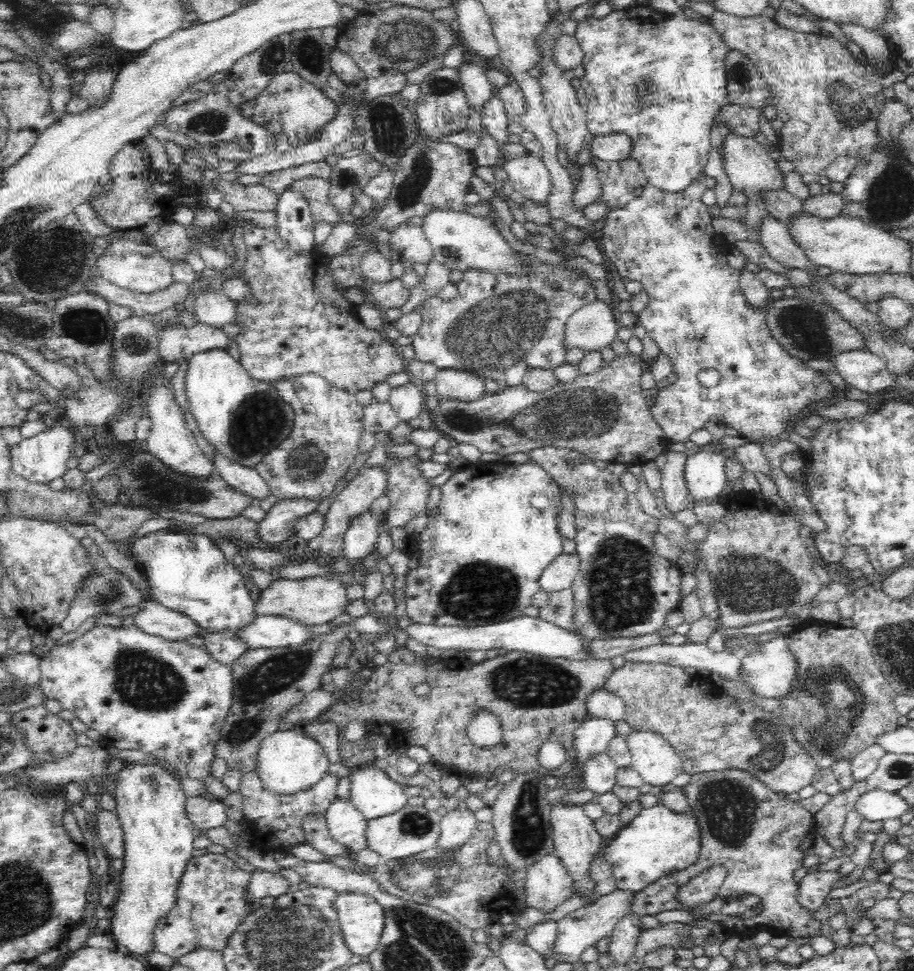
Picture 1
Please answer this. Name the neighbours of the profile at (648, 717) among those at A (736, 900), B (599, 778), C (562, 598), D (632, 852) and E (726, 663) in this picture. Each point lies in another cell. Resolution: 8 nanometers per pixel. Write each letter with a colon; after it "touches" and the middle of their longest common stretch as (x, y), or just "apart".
A: touches (747, 773)
B: apart
C: apart
D: apart
E: touches (654, 663)

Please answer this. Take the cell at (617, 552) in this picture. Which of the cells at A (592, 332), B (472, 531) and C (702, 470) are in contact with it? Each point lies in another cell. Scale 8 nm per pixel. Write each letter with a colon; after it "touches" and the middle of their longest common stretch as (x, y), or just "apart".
A: apart
B: touches (543, 471)
C: apart

